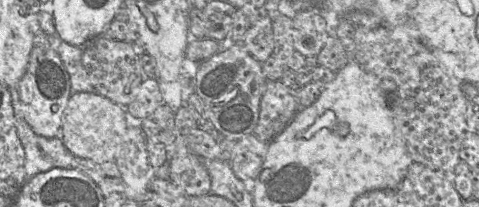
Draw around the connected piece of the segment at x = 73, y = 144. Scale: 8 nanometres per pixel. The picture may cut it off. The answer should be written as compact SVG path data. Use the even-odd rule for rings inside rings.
M73 93L62 116L60 139L77 158L96 163L114 162L127 132L126 107L98 93Z

